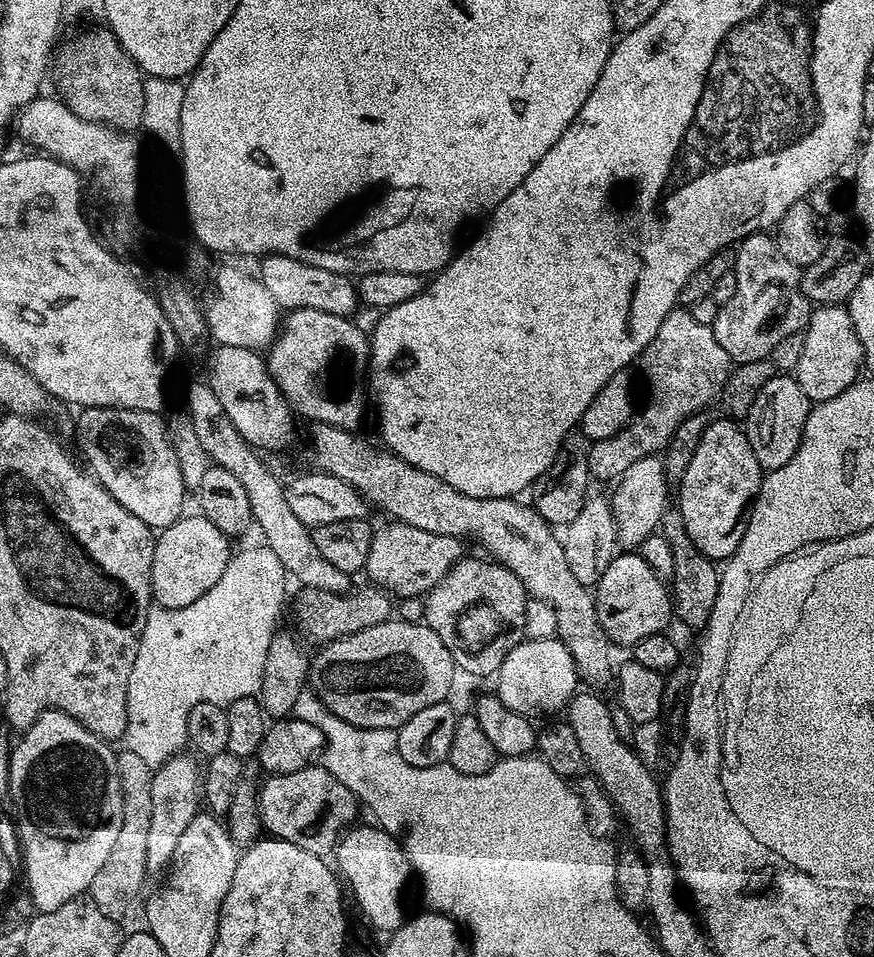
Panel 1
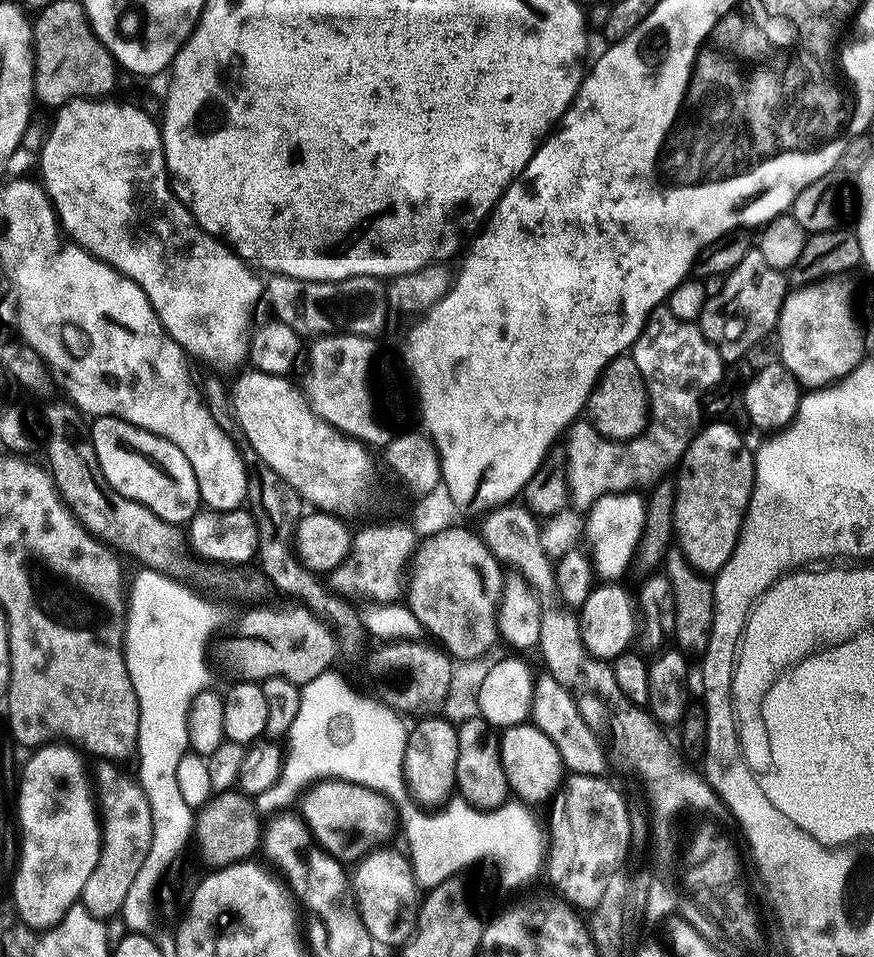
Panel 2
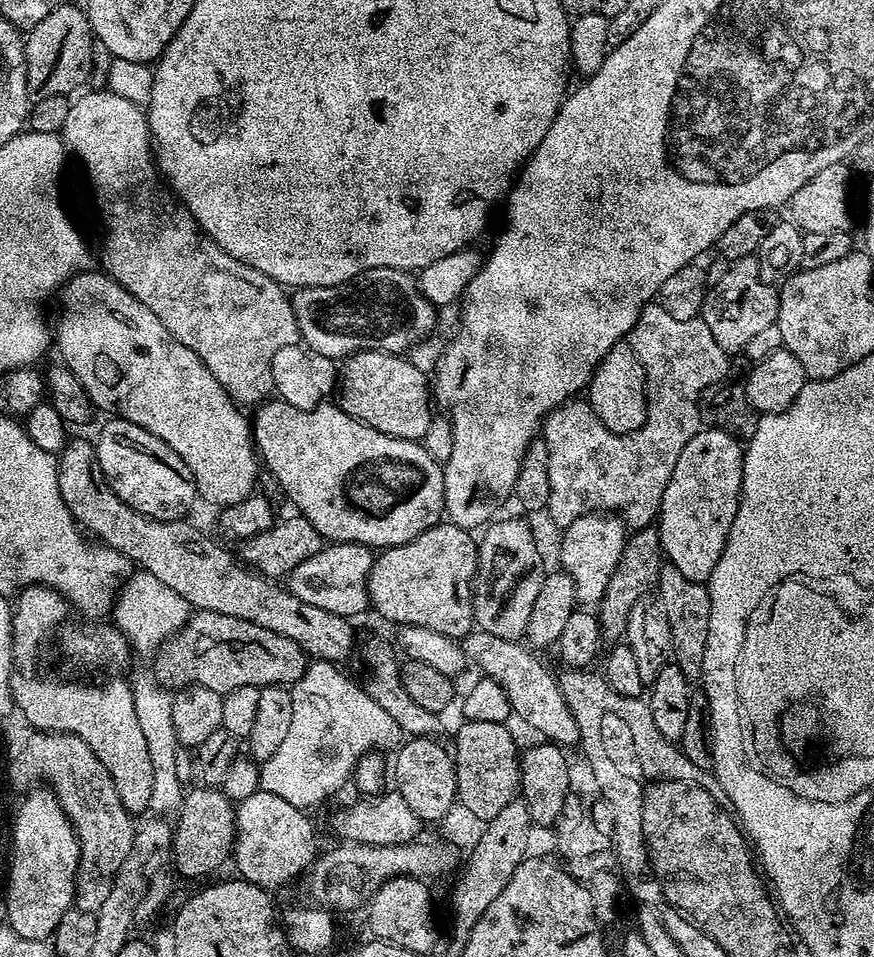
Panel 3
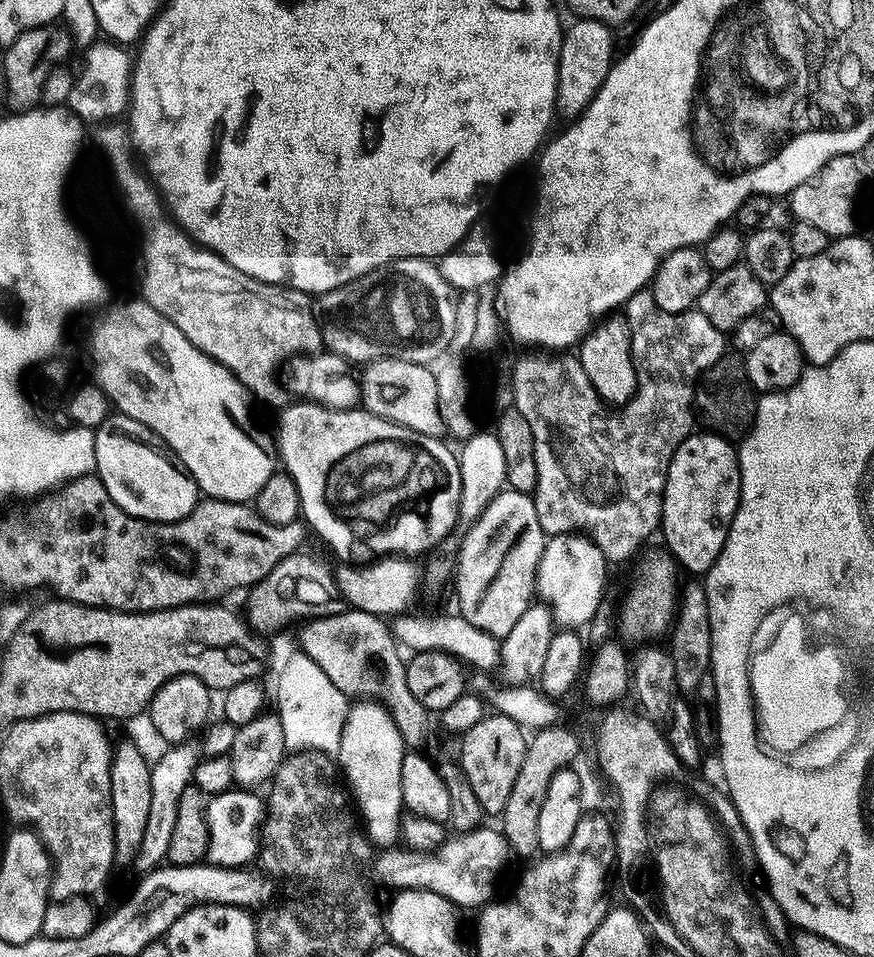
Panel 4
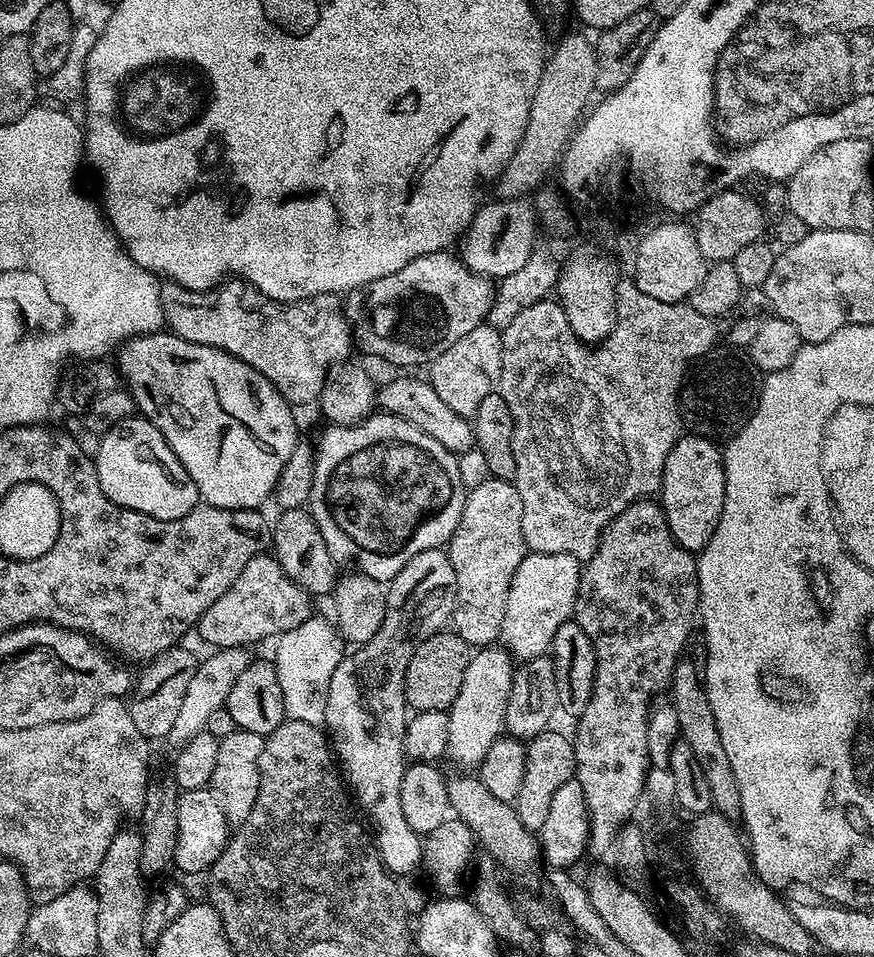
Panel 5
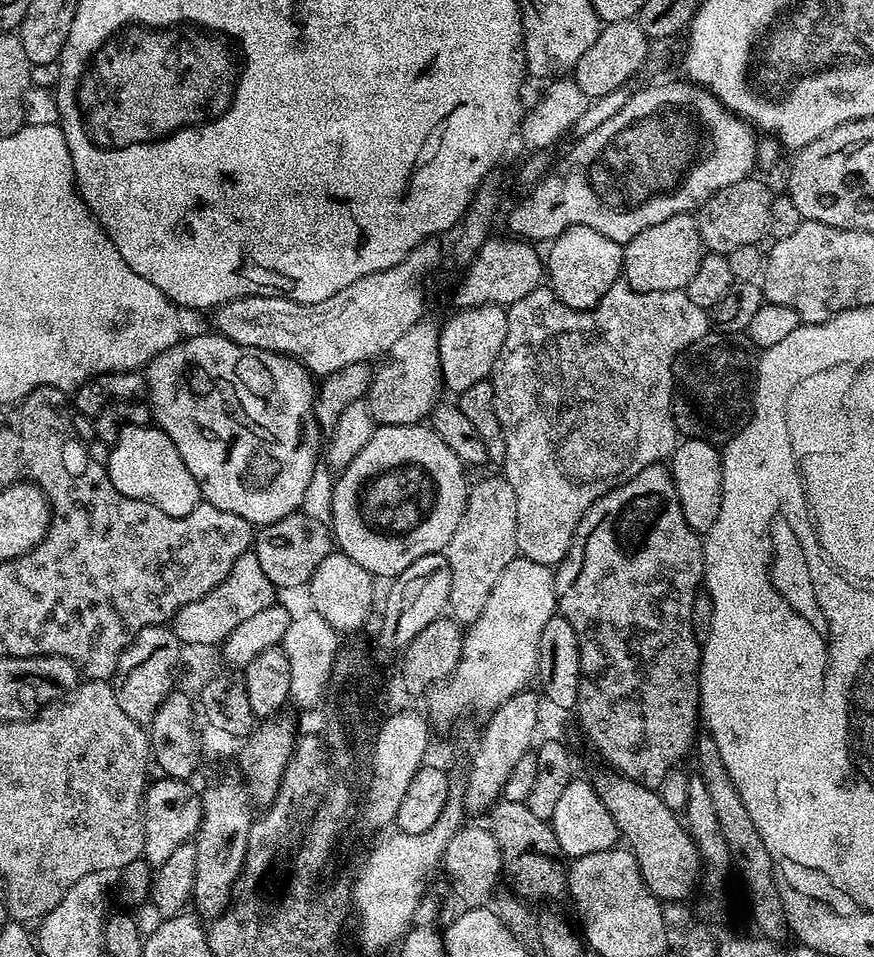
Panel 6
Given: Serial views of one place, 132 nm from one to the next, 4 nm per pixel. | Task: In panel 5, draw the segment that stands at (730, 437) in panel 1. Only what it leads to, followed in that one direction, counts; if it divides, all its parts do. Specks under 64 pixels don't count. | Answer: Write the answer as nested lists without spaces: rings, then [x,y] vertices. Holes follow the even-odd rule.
[[[681,435],[666,458],[666,466],[658,493],[658,503],[664,509],[666,522],[670,526],[670,534],[674,534],[678,546],[682,546],[693,554],[703,552],[718,526],[718,518],[722,518],[722,502],[725,498],[726,474],[721,449],[713,441],[707,440],[705,436]]]

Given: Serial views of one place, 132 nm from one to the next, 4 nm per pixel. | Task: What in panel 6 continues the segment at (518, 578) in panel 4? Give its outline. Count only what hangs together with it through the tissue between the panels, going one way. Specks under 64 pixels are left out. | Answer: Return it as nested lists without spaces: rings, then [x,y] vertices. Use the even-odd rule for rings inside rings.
[[[503,475],[488,476],[471,485],[462,522],[458,522],[458,530],[454,530],[446,549],[450,562],[447,611],[457,624],[467,626],[480,617],[490,590],[494,590],[498,578],[502,578],[502,570],[516,559],[517,514],[514,490],[510,490],[510,482]]]

